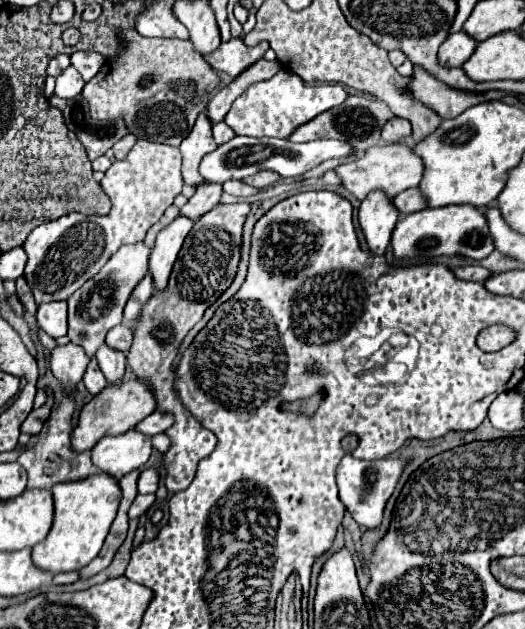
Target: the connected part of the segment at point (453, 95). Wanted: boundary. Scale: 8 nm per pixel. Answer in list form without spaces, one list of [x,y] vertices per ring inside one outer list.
[[[414,65],[414,73],[410,75],[406,93],[416,97],[416,101],[420,101],[422,105],[428,105],[428,109],[438,113],[442,119],[458,117],[462,111],[466,111],[468,107],[474,107],[478,103],[496,101],[496,99],[506,97],[504,91],[488,91],[484,95],[464,93],[456,87],[450,87],[450,85],[438,81],[428,71],[424,71],[416,65]]]

